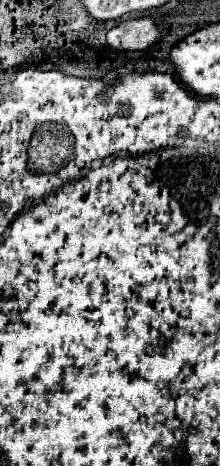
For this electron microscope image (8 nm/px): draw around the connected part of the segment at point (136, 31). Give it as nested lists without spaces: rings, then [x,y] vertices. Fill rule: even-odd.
[[[130,19],[106,33],[106,41],[116,51],[140,51],[160,41],[160,31],[150,19]]]

